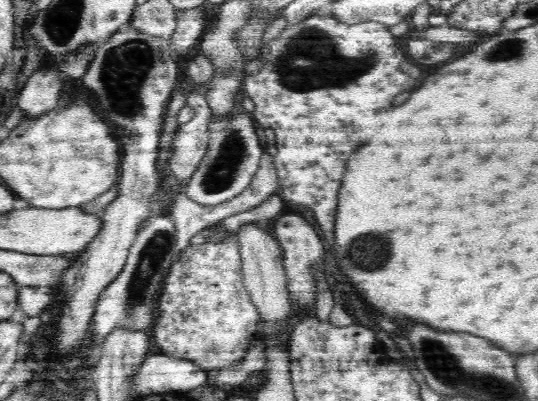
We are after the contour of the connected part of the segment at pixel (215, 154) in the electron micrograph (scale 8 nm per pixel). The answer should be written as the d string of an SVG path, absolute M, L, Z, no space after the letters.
M232 112L221 120L213 120L207 128L209 144L206 155L198 163L184 192L192 201L215 206L240 195L250 185L259 168L265 143L261 132L256 130L253 116L250 117L248 112Z

